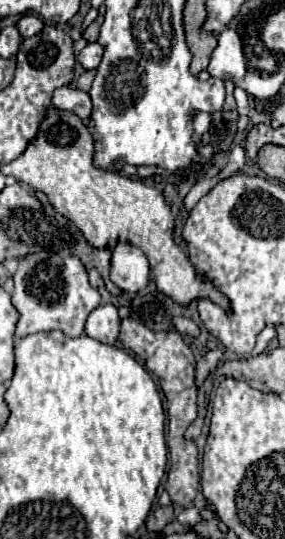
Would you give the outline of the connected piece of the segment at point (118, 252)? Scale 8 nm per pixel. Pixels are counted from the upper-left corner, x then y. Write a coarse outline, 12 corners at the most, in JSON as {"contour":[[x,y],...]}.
{"contour":[[139,247],[111,251],[111,281],[129,293],[149,283],[149,261]]}

